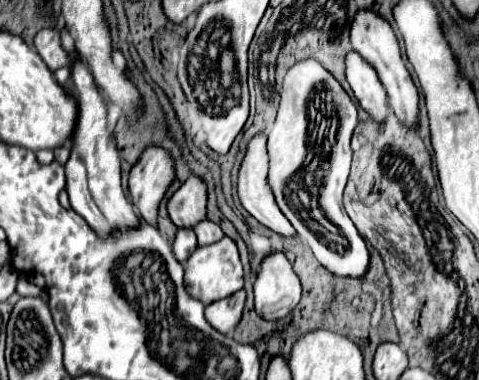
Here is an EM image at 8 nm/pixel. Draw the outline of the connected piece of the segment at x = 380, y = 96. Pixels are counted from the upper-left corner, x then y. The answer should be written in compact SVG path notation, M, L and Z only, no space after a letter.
M351 51L345 59L347 65L347 81L353 89L353 95L359 103L359 107L375 121L383 123L387 119L387 95L381 87L381 81L377 79L377 73L365 59L361 59L359 53Z

